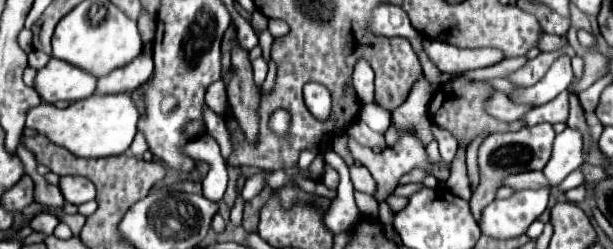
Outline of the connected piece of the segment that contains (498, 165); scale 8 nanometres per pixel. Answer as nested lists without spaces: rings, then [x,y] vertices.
[[[539,123],[539,125],[533,125],[533,127],[525,127],[517,133],[495,133],[495,135],[487,135],[483,139],[483,143],[479,145],[479,157],[477,157],[481,183],[479,183],[477,191],[473,193],[473,197],[469,201],[471,213],[475,215],[475,219],[479,219],[481,209],[493,201],[493,195],[501,187],[499,181],[503,181],[503,177],[545,167],[545,163],[551,157],[553,139],[555,139],[555,131],[553,131],[551,123]]]

